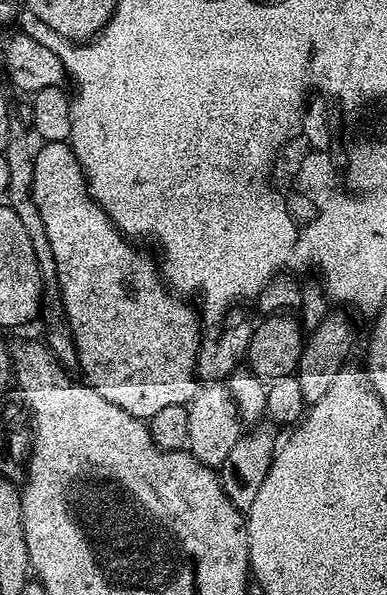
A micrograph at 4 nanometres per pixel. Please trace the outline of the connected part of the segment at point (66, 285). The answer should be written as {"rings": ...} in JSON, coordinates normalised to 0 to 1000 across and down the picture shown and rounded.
{"rings":[[[137,239],[134,242],[114,240],[111,250],[88,257],[90,277],[85,279],[85,306],[80,333],[90,338],[96,353],[103,355],[106,370],[116,376],[116,393],[124,395],[127,408],[137,417],[137,430],[147,440],[147,461],[152,462],[155,487],[160,491],[163,514],[173,529],[176,548],[186,555],[186,568],[194,570],[196,582],[204,585],[204,618],[220,634],[222,644],[261,662],[279,676],[292,676],[292,682],[313,682],[323,696],[344,696],[357,706],[382,708],[406,689],[424,682],[457,682],[460,679],[486,681],[514,657],[519,645],[504,630],[504,610],[514,593],[519,563],[519,538],[509,529],[506,519],[494,518],[481,503],[465,501],[450,489],[437,487],[426,476],[413,452],[377,430],[370,424],[357,424],[346,417],[341,405],[320,398],[318,392],[300,383],[297,375],[276,365],[271,353],[258,343],[248,343],[214,299],[214,287],[199,272],[199,266],[183,255],[181,240]]]}

